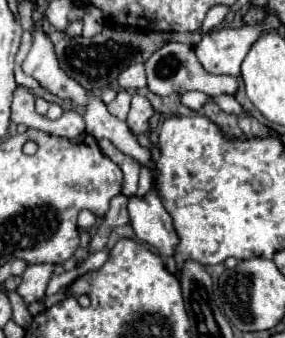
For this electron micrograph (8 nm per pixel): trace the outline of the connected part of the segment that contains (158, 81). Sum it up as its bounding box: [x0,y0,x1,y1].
[145,43,239,97]

